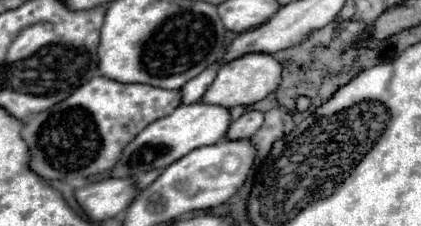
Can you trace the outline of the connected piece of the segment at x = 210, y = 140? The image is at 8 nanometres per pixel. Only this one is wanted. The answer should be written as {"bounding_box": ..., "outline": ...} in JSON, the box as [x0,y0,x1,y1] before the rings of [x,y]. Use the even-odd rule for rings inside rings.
{"bounding_box":[88,103,230,181],"outline":[[[192,103],[192,105],[180,105],[172,111],[172,115],[166,115],[154,123],[150,123],[144,131],[140,131],[124,149],[122,155],[118,159],[118,163],[102,173],[102,175],[90,175],[88,181],[96,181],[96,179],[104,179],[104,177],[116,177],[116,179],[124,179],[124,177],[138,177],[142,173],[146,173],[146,169],[164,169],[168,165],[172,165],[174,161],[178,161],[180,157],[184,157],[186,153],[190,153],[192,149],[204,147],[204,145],[214,145],[220,139],[226,137],[226,131],[230,127],[230,113],[226,107],[218,107],[218,105],[208,105],[208,103]]]}

